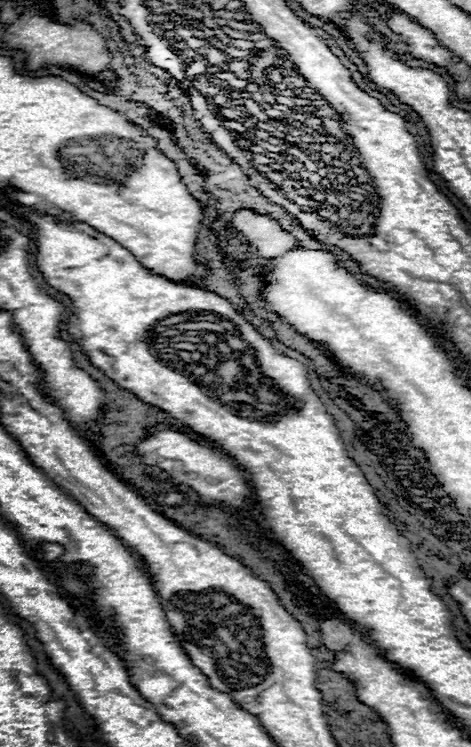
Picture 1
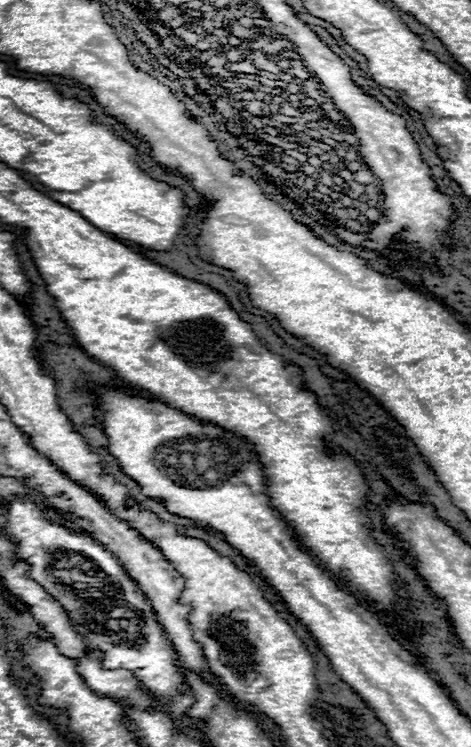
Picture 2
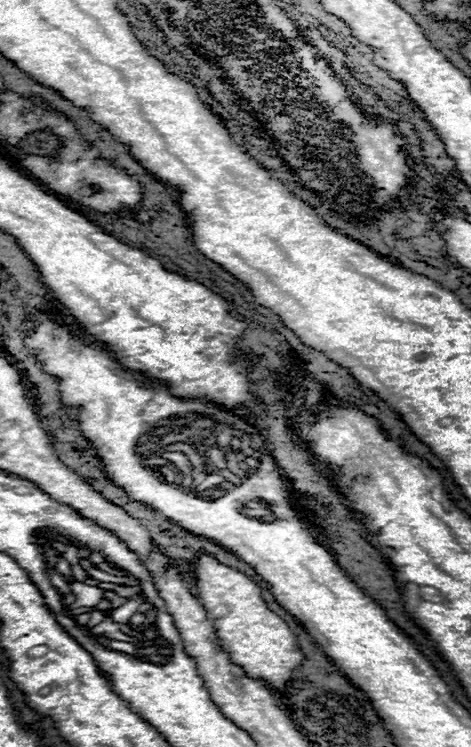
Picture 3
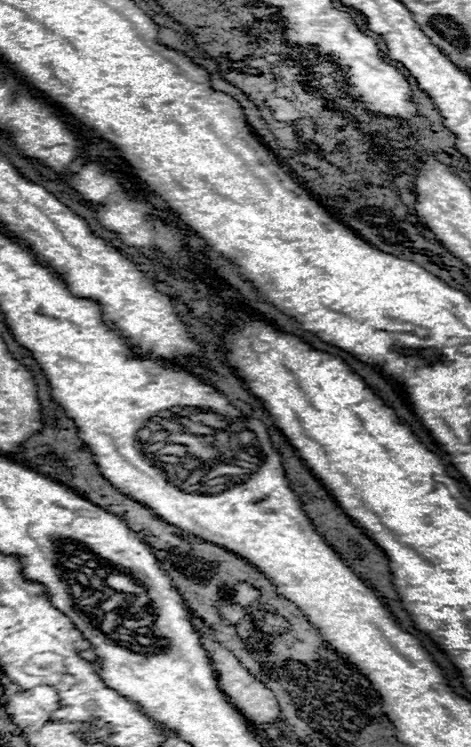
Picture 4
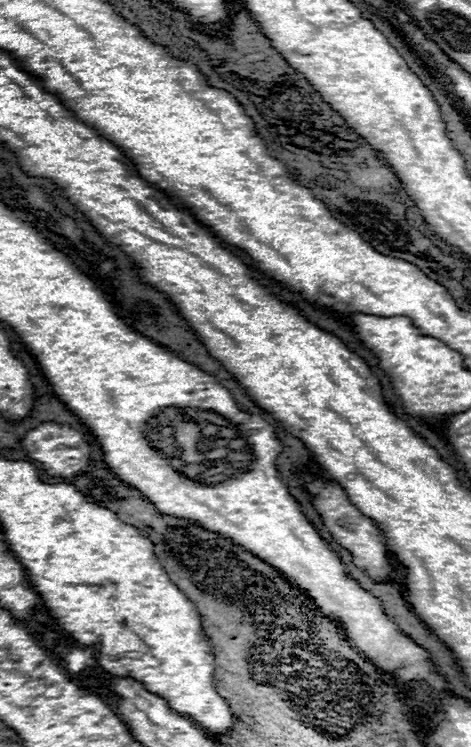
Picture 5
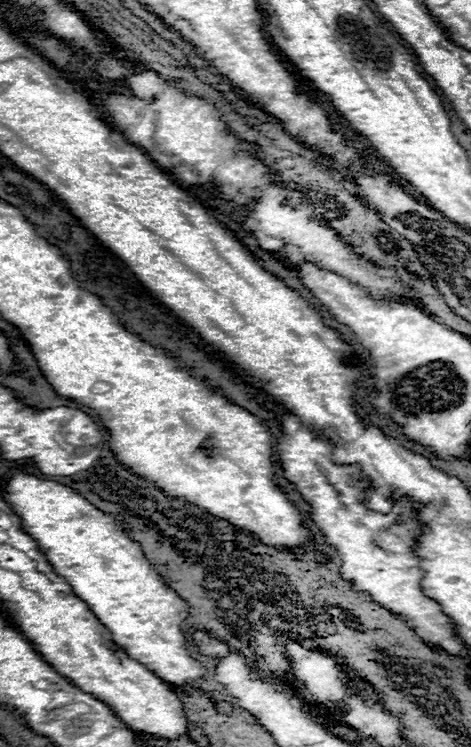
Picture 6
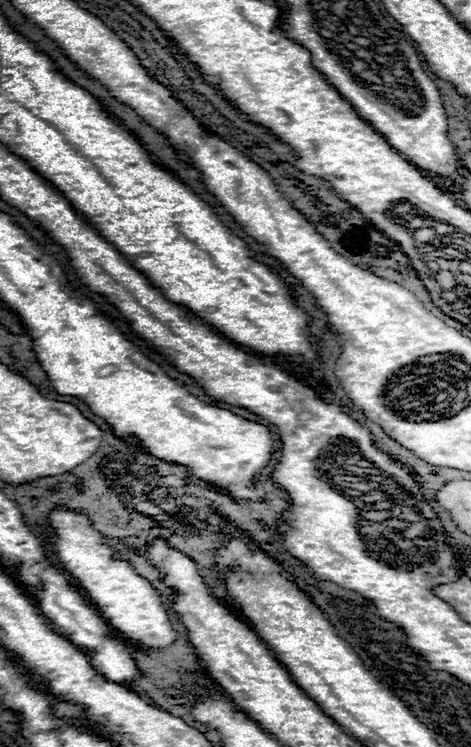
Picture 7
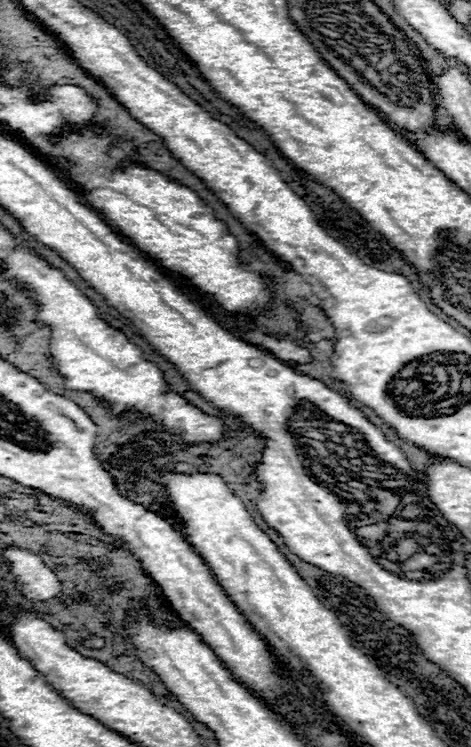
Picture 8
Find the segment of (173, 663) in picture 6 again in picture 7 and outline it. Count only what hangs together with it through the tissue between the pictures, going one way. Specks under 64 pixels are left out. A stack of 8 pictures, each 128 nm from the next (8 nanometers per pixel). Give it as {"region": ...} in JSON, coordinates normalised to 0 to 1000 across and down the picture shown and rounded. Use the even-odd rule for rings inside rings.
{"region":[[[123,680],[102,691],[102,696],[123,718],[115,734],[127,752],[149,768],[170,774],[178,795],[208,809],[217,825],[251,846],[280,857],[297,857],[306,865],[318,867],[344,867],[374,857],[374,846],[357,830],[352,814],[323,782],[310,774],[293,771],[268,750],[242,750],[242,734],[229,731],[221,718],[212,718],[191,704],[187,691]]]}

